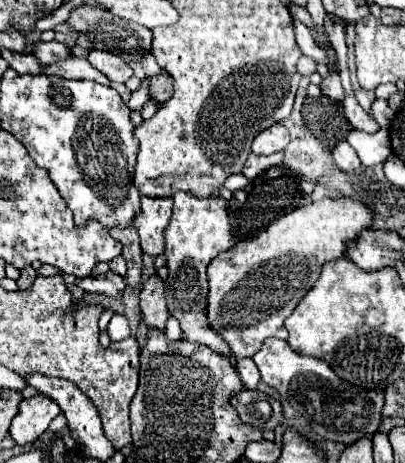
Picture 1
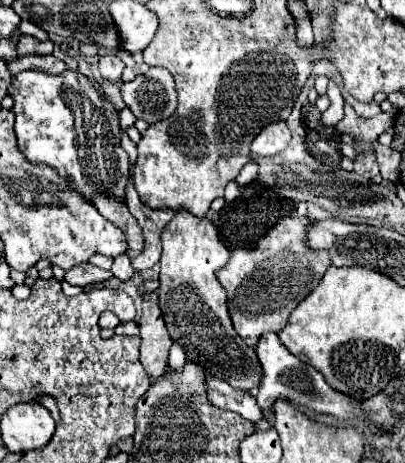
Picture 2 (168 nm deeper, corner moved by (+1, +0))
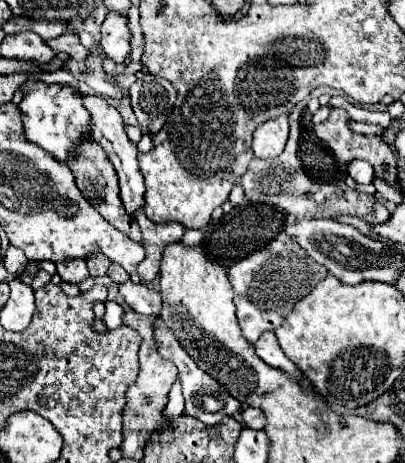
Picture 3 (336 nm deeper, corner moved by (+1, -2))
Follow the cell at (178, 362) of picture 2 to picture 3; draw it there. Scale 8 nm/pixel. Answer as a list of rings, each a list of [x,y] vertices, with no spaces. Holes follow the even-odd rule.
[[[175,381],[171,393],[169,393],[169,403],[165,407],[165,417],[173,423],[177,417],[183,415],[183,397],[181,397],[181,385]]]

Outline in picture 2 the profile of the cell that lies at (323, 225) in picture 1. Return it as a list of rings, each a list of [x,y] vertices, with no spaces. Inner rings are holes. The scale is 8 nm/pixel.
[[[283,217],[257,241],[255,247],[233,249],[229,263],[217,271],[217,279],[227,291],[233,327],[251,349],[257,347],[263,333],[277,333],[287,325],[291,311],[321,283],[327,267],[331,265],[329,251],[307,247],[309,223],[313,223],[309,217]]]

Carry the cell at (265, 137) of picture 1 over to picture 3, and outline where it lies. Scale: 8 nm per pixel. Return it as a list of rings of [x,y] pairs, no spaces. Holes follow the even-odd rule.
[[[287,115],[261,123],[253,133],[253,153],[259,159],[271,159],[283,153],[289,135]]]

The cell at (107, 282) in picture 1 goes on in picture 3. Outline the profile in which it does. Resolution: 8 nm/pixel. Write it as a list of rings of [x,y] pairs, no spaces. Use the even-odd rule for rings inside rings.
[[[67,259],[67,261],[61,261],[61,263],[57,263],[57,273],[59,273],[59,277],[63,281],[69,281],[69,283],[81,283],[83,279],[89,277],[85,259]]]

